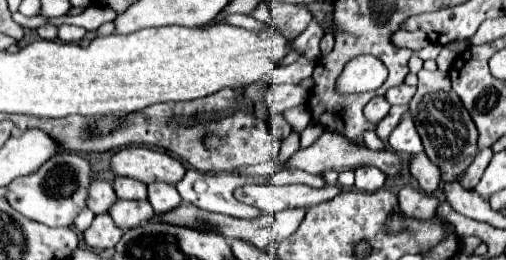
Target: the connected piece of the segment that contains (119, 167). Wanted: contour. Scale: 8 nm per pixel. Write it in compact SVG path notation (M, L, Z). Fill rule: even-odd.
M129 146L113 154L111 168L117 176L129 176L139 182L175 184L185 176L185 166L173 156L145 146Z

